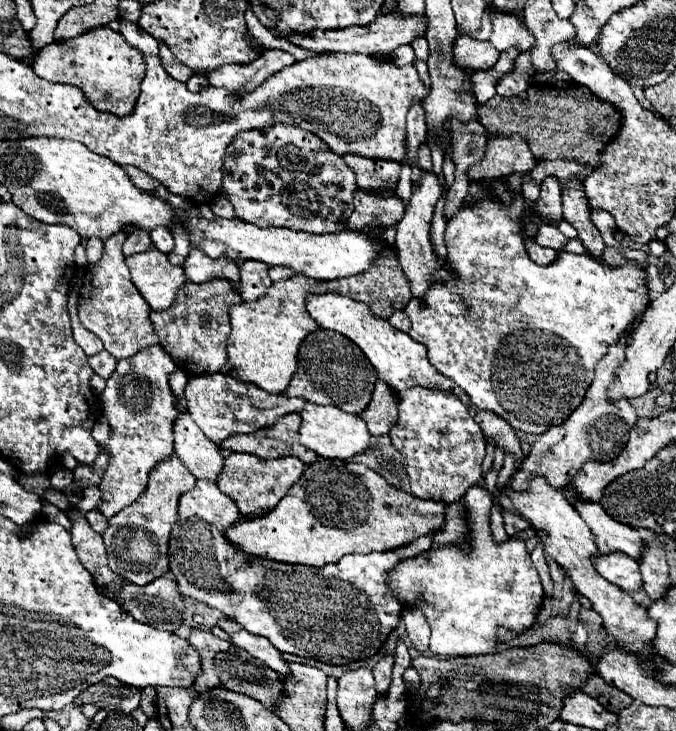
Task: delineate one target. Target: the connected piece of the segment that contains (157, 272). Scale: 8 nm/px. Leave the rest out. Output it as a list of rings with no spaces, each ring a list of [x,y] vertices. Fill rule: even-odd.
[[[153,248],[151,252],[129,256],[127,266],[131,270],[133,284],[155,312],[163,312],[165,308],[169,308],[179,288],[187,282],[185,270],[171,264],[167,254],[159,252],[157,248]]]

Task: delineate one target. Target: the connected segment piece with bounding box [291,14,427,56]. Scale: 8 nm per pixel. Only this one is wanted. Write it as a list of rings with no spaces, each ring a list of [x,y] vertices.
[[[379,14],[375,22],[371,22],[369,26],[361,28],[361,26],[351,26],[351,28],[343,28],[343,30],[319,30],[319,32],[311,32],[309,36],[295,36],[291,38],[293,44],[307,48],[307,50],[315,50],[315,52],[347,52],[347,54],[391,54],[397,46],[401,44],[411,44],[419,32],[425,34],[427,28],[427,18],[419,16],[419,20],[391,20],[391,16],[387,14]]]

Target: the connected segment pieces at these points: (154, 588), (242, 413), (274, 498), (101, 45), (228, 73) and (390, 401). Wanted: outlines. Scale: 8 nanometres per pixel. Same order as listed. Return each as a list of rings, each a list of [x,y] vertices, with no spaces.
[[[159,576],[155,578],[153,582],[145,584],[145,586],[137,586],[137,584],[131,584],[131,582],[125,582],[125,584],[109,584],[107,588],[111,588],[111,594],[117,596],[119,604],[125,608],[125,612],[129,616],[133,616],[137,622],[143,622],[143,624],[151,624],[155,628],[163,628],[163,630],[177,630],[179,628],[179,622],[181,622],[181,614],[183,614],[183,598],[181,594],[177,592],[177,584],[165,576]]]
[[[215,374],[215,376],[193,376],[185,388],[185,400],[191,420],[205,432],[207,438],[217,444],[231,434],[255,432],[255,428],[265,428],[277,422],[279,416],[289,412],[301,412],[309,402],[303,398],[289,398],[287,394],[263,392],[255,384],[241,382],[233,376]]]
[[[227,452],[227,466],[223,470],[223,476],[217,480],[217,486],[221,492],[231,496],[239,504],[239,512],[243,516],[253,514],[257,510],[269,512],[277,506],[277,502],[287,494],[287,490],[299,480],[303,474],[305,464],[297,456],[283,456],[275,460],[263,460],[253,454],[243,454],[243,452]]]
[[[99,26],[83,36],[77,36],[75,40],[47,44],[35,58],[33,70],[49,82],[79,86],[95,108],[125,116],[135,108],[139,98],[139,84],[143,80],[145,64],[143,56],[139,56],[139,52],[131,48],[119,32],[113,32],[109,26]]]
[[[265,50],[251,64],[227,64],[215,72],[207,72],[209,84],[229,90],[235,96],[245,96],[261,86],[269,76],[285,66],[295,64],[295,58],[281,50]]]
[[[377,380],[373,398],[361,412],[361,418],[367,422],[371,436],[383,436],[391,432],[391,428],[397,424],[397,408],[399,400],[395,390],[391,390],[391,386],[387,386],[383,380]]]

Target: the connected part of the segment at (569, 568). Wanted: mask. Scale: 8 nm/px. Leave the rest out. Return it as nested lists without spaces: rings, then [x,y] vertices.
[[[535,476],[535,480],[531,480],[529,490],[515,492],[507,482],[503,492],[511,498],[515,510],[523,518],[527,518],[539,534],[545,534],[545,538],[541,538],[545,552],[567,572],[567,576],[573,580],[575,590],[591,600],[593,608],[603,616],[607,632],[629,652],[635,652],[641,658],[651,658],[655,652],[647,648],[647,640],[651,640],[651,636],[655,634],[655,622],[647,616],[647,610],[643,606],[637,606],[623,590],[611,586],[605,578],[597,574],[591,564],[591,556],[597,554],[591,530],[581,520],[579,512],[571,504],[567,504],[561,490],[553,488],[545,476]]]

